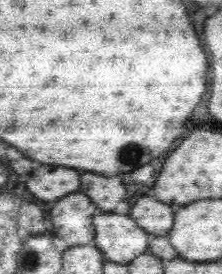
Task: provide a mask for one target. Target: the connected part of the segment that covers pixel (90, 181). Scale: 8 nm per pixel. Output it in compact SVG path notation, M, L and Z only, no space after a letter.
M96 173L82 175L82 193L86 193L102 211L114 211L118 203L126 199L126 187L122 183L114 183L110 177Z

